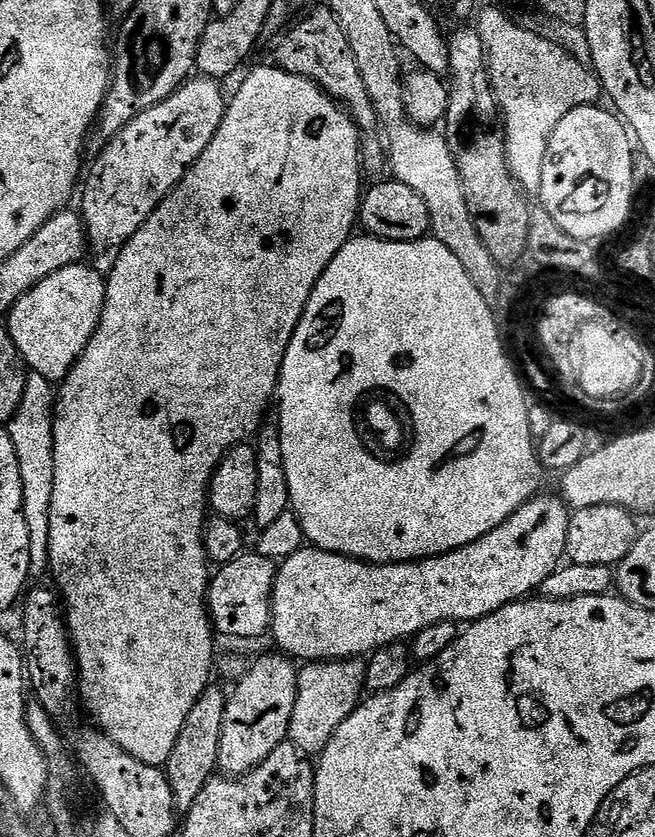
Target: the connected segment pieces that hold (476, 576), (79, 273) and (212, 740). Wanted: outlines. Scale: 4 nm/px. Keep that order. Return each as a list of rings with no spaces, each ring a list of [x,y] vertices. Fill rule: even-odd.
[[[537,495],[523,504],[511,518],[490,529],[481,540],[450,552],[441,552],[438,556],[402,564],[369,564],[351,556],[340,556],[337,552],[324,552],[315,546],[302,547],[279,565],[276,583],[272,586],[270,636],[276,639],[280,647],[277,649],[303,662],[364,656],[387,648],[389,644],[408,642],[411,636],[435,624],[444,624],[447,620],[481,620],[515,600],[531,597],[540,584],[546,582],[549,574],[562,564],[562,500],[559,495],[544,495]]]
[[[81,262],[79,264],[71,264],[50,274],[48,278],[42,278],[42,282],[38,282],[38,286],[34,286],[23,296],[16,305],[11,308],[6,314],[6,327],[10,338],[14,342],[14,346],[20,351],[20,357],[24,359],[25,365],[31,371],[42,374],[47,378],[47,380],[53,382],[62,382],[68,376],[68,373],[76,367],[76,363],[80,360],[80,356],[86,350],[86,346],[90,342],[90,338],[96,333],[96,328],[100,325],[100,319],[102,318],[102,310],[104,309],[104,303],[108,297],[108,285],[106,283],[105,273],[100,273],[96,268],[87,268],[87,263]]]
[[[209,683],[198,702],[190,712],[186,720],[186,726],[182,728],[178,742],[171,751],[171,756],[164,765],[165,776],[170,782],[175,802],[180,805],[180,788],[196,788],[200,794],[206,782],[217,771],[220,758],[221,730],[227,704],[227,693],[216,685]]]

